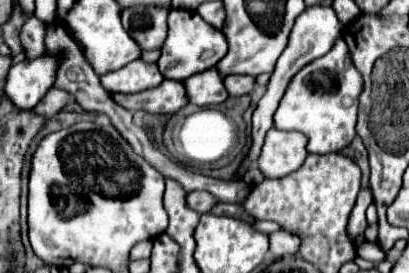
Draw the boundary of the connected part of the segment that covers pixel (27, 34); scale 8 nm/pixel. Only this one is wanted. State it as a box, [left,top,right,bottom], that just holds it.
[20,18,46,60]

